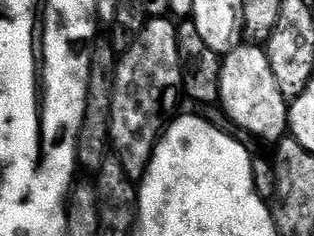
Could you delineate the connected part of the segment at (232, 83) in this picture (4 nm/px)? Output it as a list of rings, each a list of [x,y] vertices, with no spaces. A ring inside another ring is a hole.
[[[240,43],[232,53],[223,58],[218,101],[219,104],[224,104],[229,119],[238,128],[245,129],[264,141],[276,143],[289,132],[289,102],[278,87],[278,79],[274,79],[271,56],[260,49],[263,48],[256,43]]]

